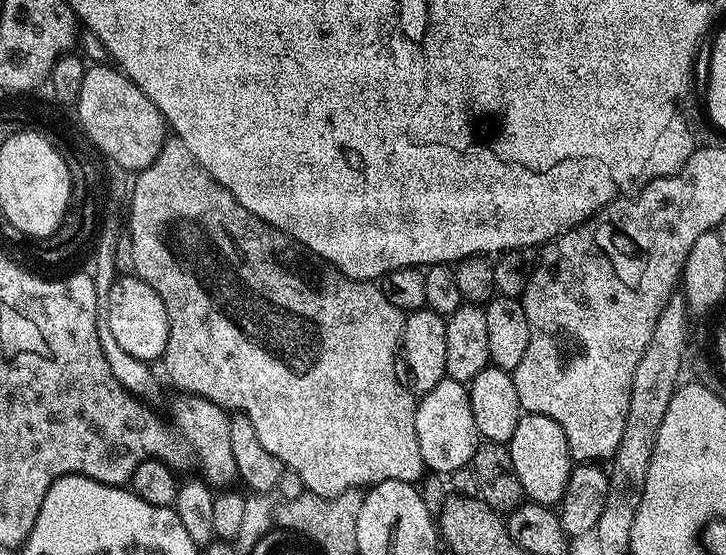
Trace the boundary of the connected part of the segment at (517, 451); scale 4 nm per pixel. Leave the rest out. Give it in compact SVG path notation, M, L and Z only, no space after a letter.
M521 415L507 446L512 459L512 469L525 497L534 504L559 505L574 467L572 451L568 449L562 426L558 426L558 422L554 422L549 416Z

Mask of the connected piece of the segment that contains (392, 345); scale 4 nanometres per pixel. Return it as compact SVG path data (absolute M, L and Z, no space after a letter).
M175 138L165 139L162 150L158 154L158 158L154 158L154 162L150 162L150 166L146 166L141 172L135 173L132 184L132 201L126 204L126 236L132 239L132 268L131 271L139 276L142 282L146 282L146 286L150 286L150 290L154 290L154 294L158 294L158 298L162 298L162 306L166 306L166 318L168 319L168 337L166 338L166 350L162 357L162 365L164 364L164 372L172 379L172 384L184 394L201 396L210 402L214 402L218 407L225 410L239 410L243 415L248 417L248 421L254 426L254 431L258 433L258 442L262 442L262 446L266 446L266 450L270 450L270 454L274 454L274 458L278 458L284 463L285 469L289 473L292 472L305 485L307 491L312 492L315 496L325 496L326 498L334 498L338 494L347 492L352 489L364 490L373 484L381 484L387 480L397 480L398 482L406 482L407 484L419 481L419 476L426 472L424 459L422 458L422 450L418 447L418 430L414 430L414 418L416 417L417 397L406 386L402 386L402 382L396 373L396 351L400 349L400 335L404 329L405 313L398 310L398 306L394 306L394 302L390 302L390 298L386 298L386 294L382 294L379 283L371 280L355 280L346 274L342 274L337 268L326 263L318 256L313 256L307 248L298 247L295 239L287 236L284 232L280 232L274 226L270 226L262 218L258 218L250 210L246 210L246 206L242 206L242 202L238 202L238 198L234 198L234 194L230 194L230 190L226 190L218 183L217 180L208 173L194 158L194 154L190 154L190 150L186 150L183 142Z

